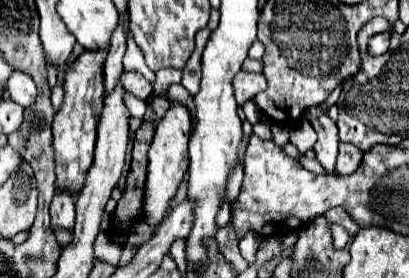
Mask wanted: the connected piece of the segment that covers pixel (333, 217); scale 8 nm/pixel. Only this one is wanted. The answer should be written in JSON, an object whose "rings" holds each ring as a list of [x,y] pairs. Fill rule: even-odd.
{"rings":[[[332,207],[332,209],[328,209],[328,211],[324,213],[324,217],[326,217],[328,223],[338,223],[338,225],[342,225],[350,235],[356,235],[358,229],[360,229],[360,227],[352,221],[352,217],[348,217],[346,209],[342,209],[342,207]]]}

